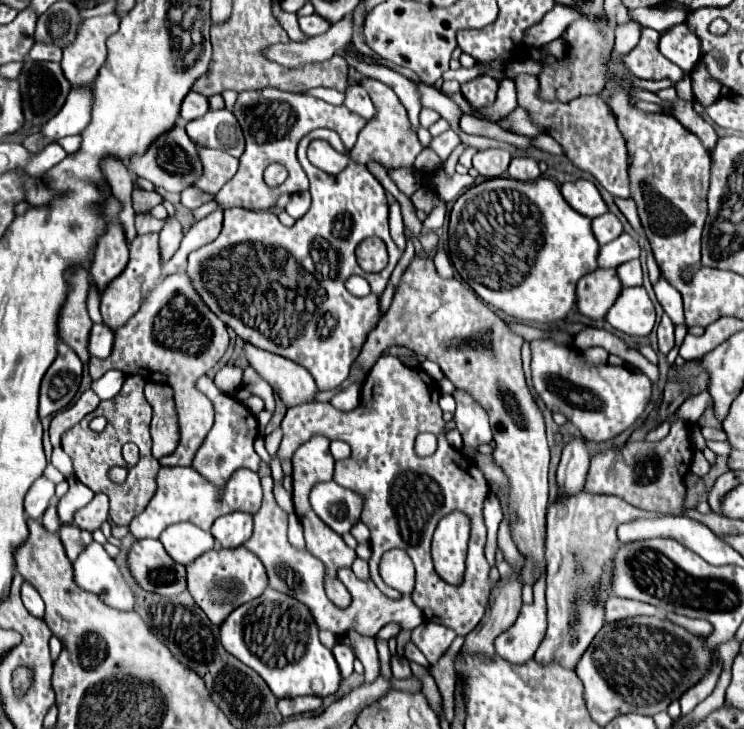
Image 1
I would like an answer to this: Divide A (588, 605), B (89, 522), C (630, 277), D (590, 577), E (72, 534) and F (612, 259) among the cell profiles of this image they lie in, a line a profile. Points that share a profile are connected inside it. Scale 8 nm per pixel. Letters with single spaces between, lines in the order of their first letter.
A D
B
C
E
F

